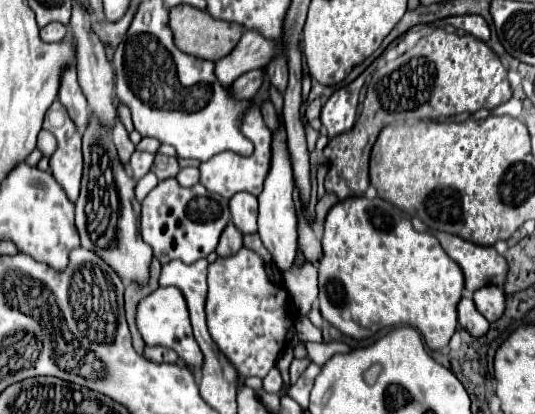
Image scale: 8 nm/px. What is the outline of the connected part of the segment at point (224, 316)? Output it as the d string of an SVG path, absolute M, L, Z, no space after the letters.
M243 247L237 255L219 257L209 265L207 295L207 327L213 341L227 359L237 367L239 375L265 377L287 347L287 333L295 327L289 291L275 285L265 273L265 261L255 251Z

